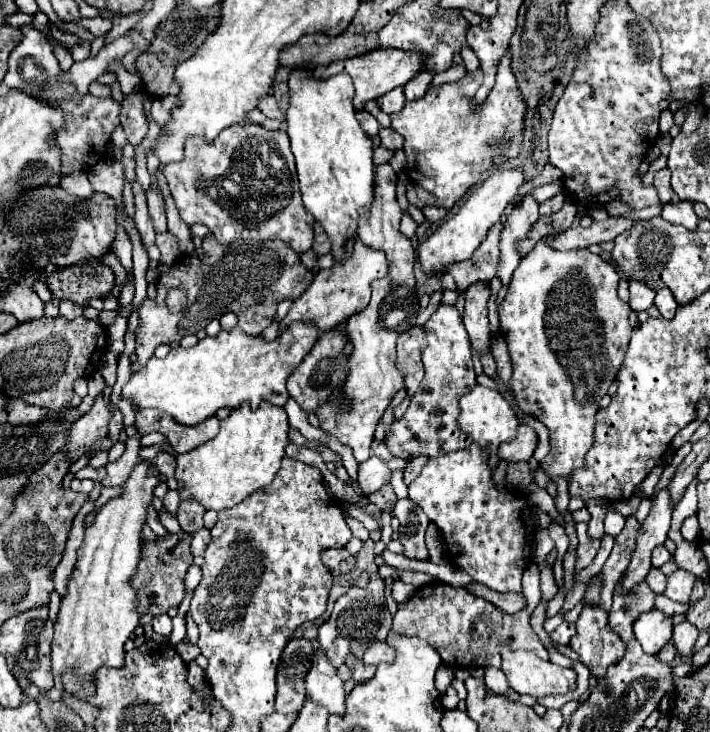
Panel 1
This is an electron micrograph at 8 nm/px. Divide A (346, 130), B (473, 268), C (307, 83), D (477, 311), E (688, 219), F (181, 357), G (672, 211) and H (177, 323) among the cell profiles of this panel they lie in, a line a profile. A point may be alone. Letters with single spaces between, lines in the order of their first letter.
A C
B
D
E G
F
H

